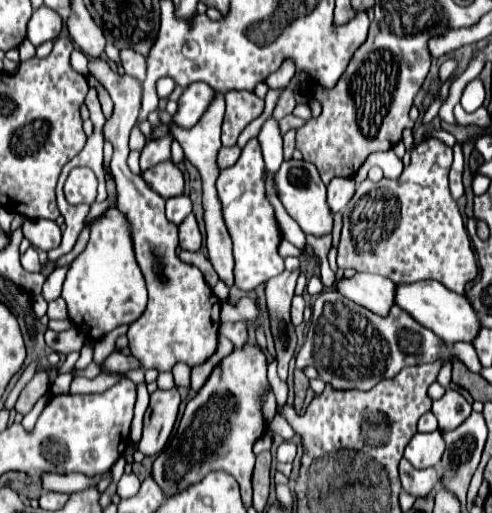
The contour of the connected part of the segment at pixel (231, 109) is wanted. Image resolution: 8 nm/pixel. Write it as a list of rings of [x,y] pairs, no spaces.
[[[228,91],[226,93],[226,115],[222,125],[222,145],[236,145],[242,129],[254,121],[264,111],[264,99],[256,97],[252,91]]]

